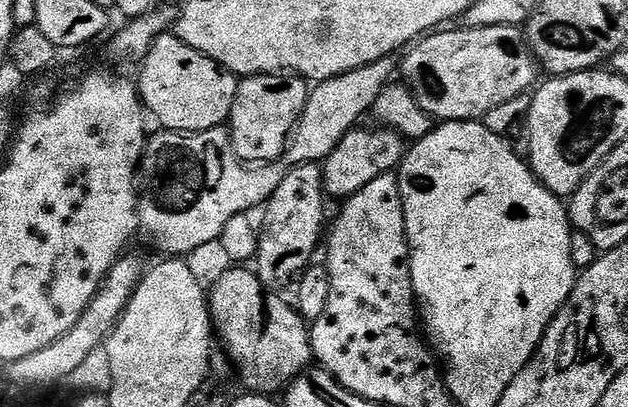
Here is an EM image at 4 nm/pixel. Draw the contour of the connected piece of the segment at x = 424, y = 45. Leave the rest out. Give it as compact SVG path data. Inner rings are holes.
M517 25L479 29L446 27L421 38L406 55L407 57L403 56L400 61L401 80L416 99L416 103L420 103L422 110L438 123L482 121L488 115L488 111L500 107L500 103L508 103L508 99L529 94L536 85L534 76L540 73L523 30Z

